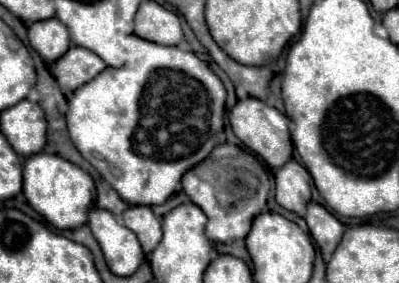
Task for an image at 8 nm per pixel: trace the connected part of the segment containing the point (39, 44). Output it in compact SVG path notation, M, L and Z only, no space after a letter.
M57 17L37 21L29 27L29 43L47 63L55 63L69 49L69 33Z

